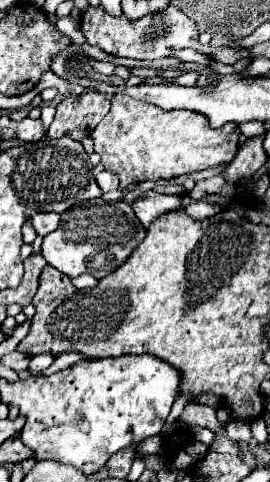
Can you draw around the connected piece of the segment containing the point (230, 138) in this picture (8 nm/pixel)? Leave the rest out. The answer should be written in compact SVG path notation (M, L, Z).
M114 96L110 112L92 132L94 150L100 154L102 166L120 178L122 188L130 182L176 178L228 164L238 150L238 138L240 130L236 124L224 124L214 130L206 116L198 112L164 112L130 96Z

